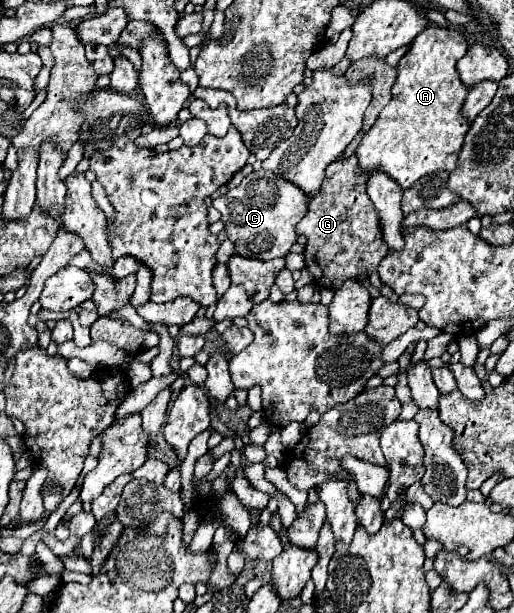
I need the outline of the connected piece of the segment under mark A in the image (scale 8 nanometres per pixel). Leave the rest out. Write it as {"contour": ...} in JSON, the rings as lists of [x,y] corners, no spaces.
{"contour":[[[429,25],[421,35],[409,45],[409,51],[401,57],[397,65],[397,81],[393,85],[393,97],[383,107],[375,125],[363,135],[355,155],[359,161],[359,169],[367,175],[377,171],[387,173],[393,181],[397,181],[403,189],[409,189],[423,175],[437,171],[453,171],[457,163],[457,155],[461,151],[465,133],[469,129],[469,121],[459,115],[459,109],[467,97],[467,87],[461,83],[457,73],[457,61],[467,53],[467,37],[457,27],[439,27]]]}

